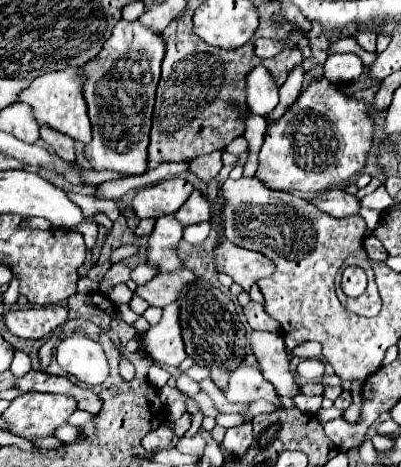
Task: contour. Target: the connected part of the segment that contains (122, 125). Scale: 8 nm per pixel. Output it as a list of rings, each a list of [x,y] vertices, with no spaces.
[[[121,19],[105,43],[103,51],[85,65],[89,75],[83,95],[89,107],[89,119],[93,125],[93,141],[85,145],[85,159],[91,163],[93,169],[109,169],[121,175],[141,175],[149,169],[147,151],[149,151],[149,129],[151,129],[151,115],[155,105],[155,89],[161,75],[161,61],[163,61],[165,45],[159,33],[149,31],[139,21],[125,21]]]

